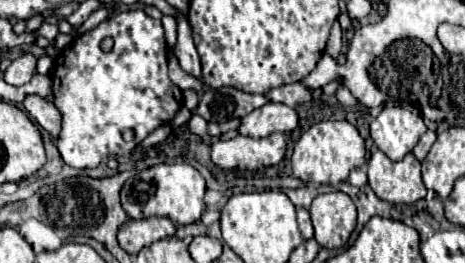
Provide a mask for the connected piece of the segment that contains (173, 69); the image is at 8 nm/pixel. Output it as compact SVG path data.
M170 55L170 61L168 61L168 69L170 69L170 79L172 79L172 83L174 83L176 87L180 87L182 91L184 91L184 89L200 91L200 89L204 87L202 79L190 77L186 71L182 71L180 65L178 65L178 61L176 61L176 57L172 57L172 55Z

